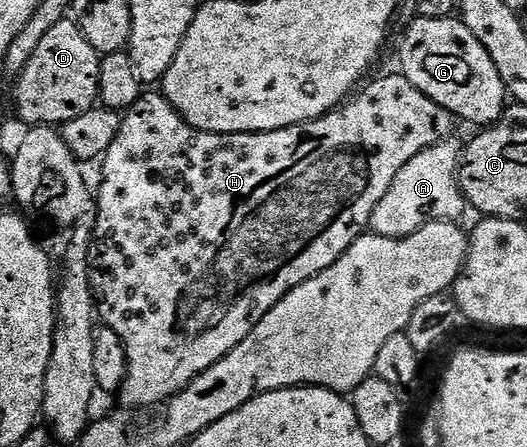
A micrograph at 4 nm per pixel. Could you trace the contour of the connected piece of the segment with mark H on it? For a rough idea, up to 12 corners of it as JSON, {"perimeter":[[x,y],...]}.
{"perimeter":[[402,73],[201,132],[140,93],[87,252],[162,407],[457,125]]}

